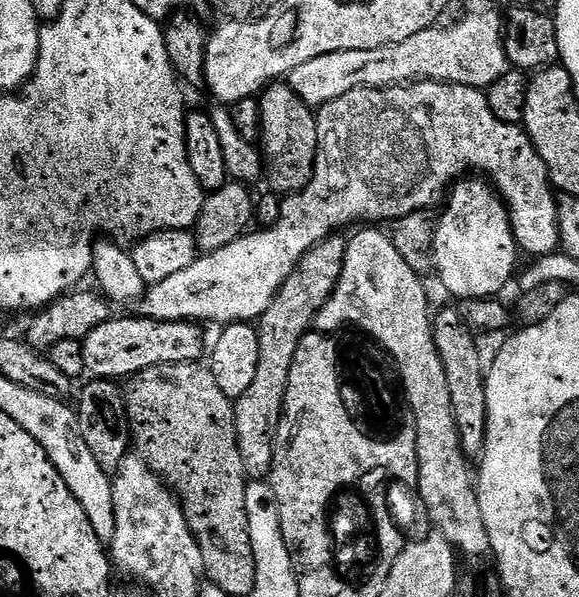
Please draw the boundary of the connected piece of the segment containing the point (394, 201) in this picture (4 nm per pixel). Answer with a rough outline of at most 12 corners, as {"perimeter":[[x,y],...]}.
{"perimeter":[[360,87],[272,226],[152,284],[159,323],[257,321],[331,231],[432,208],[469,172],[524,254],[560,248],[524,126],[482,88]]}

